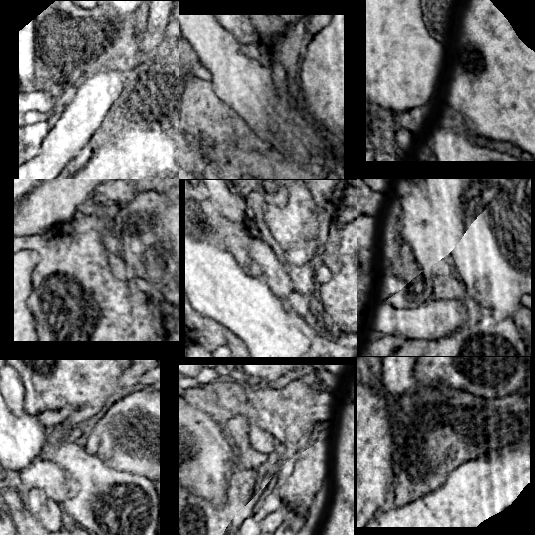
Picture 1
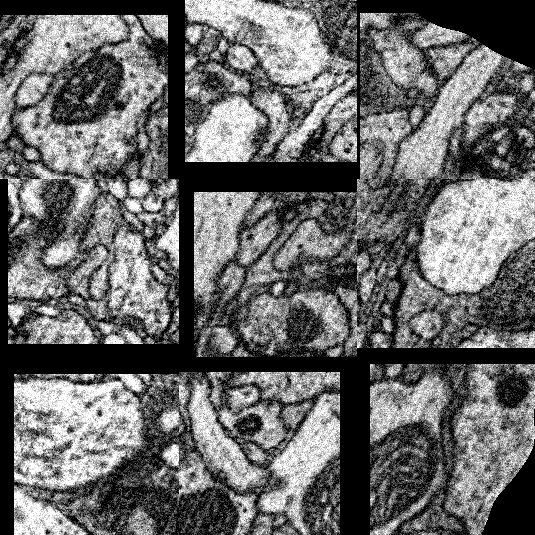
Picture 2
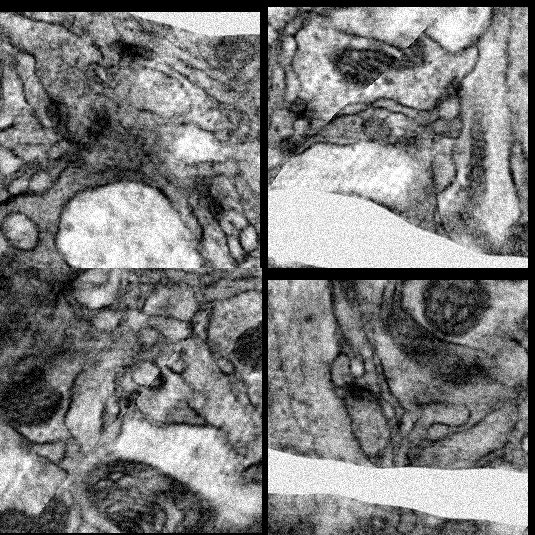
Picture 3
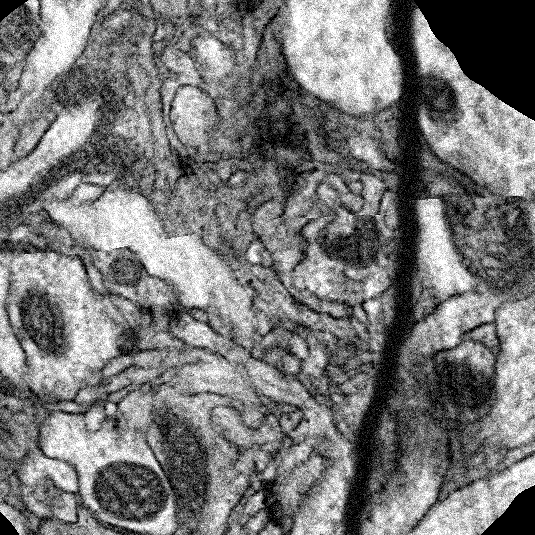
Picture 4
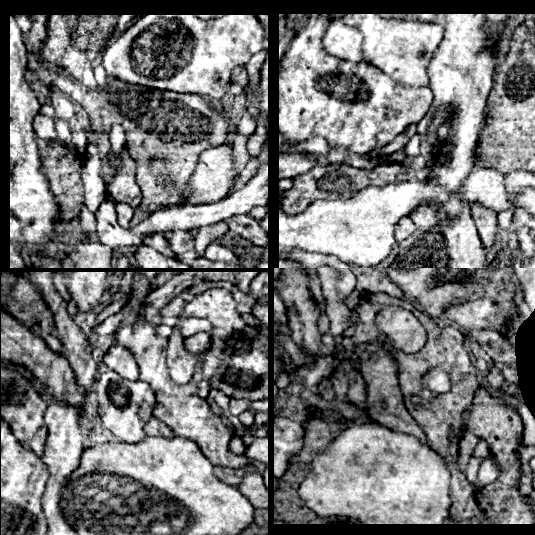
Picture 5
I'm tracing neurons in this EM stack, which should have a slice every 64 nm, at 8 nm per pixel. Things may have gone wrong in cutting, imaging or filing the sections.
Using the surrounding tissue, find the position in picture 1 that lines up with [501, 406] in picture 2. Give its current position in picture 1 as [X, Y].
[486, 81]

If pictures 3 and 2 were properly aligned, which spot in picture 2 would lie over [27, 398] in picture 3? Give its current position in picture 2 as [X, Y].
[204, 521]

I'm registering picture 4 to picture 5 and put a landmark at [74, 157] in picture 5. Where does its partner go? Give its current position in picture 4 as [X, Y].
[276, 494]

